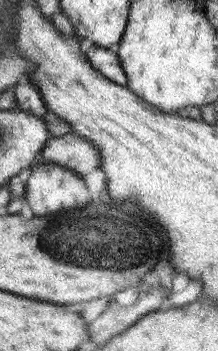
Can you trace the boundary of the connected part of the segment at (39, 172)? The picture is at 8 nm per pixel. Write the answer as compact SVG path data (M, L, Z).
M49 161L33 164L24 176L24 181L25 197L35 216L85 207L92 200L82 177L61 165L49 163Z

